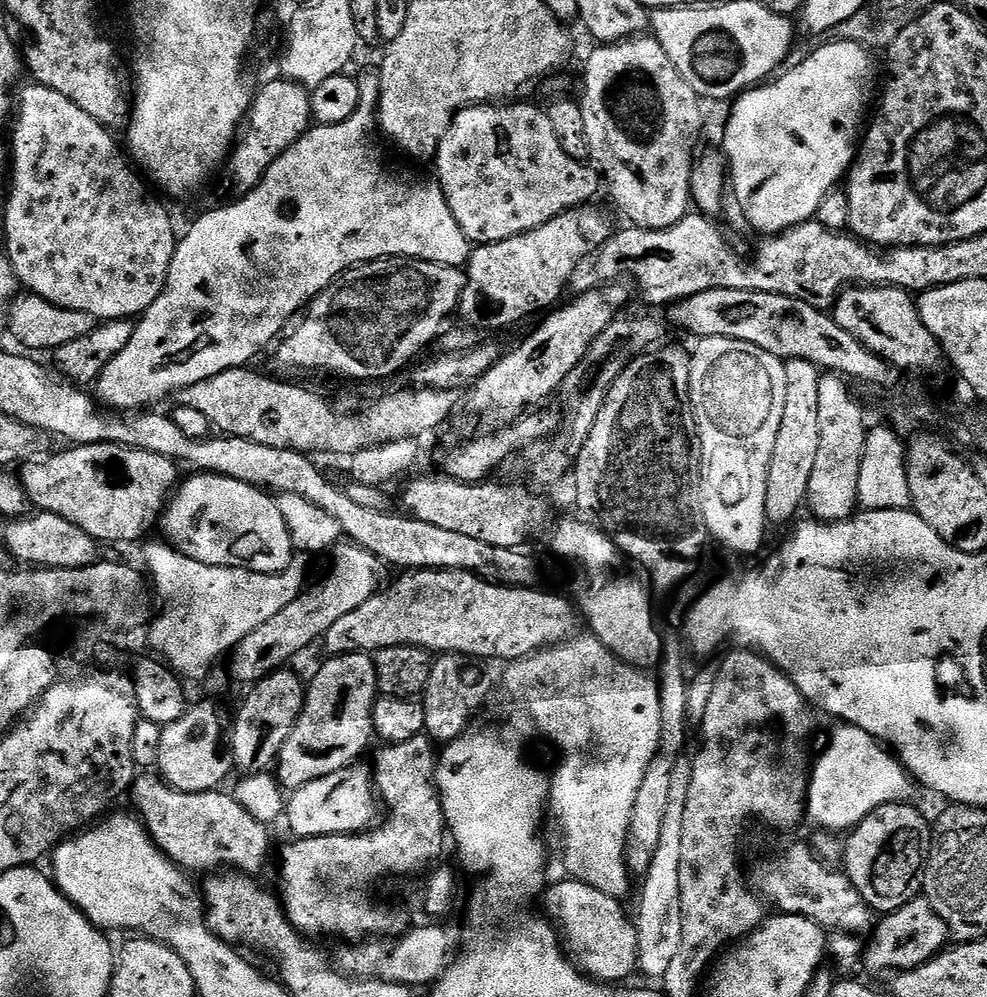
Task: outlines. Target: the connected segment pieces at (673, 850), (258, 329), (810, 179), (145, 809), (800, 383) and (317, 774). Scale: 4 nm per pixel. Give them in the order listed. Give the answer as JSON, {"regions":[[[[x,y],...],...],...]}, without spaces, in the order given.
{"regions":[[[[685,752],[674,766],[659,844],[651,860],[651,866],[643,877],[645,880],[640,898],[640,910],[638,914],[636,913],[636,925],[639,930],[638,968],[641,973],[644,972],[656,980],[663,979],[669,970],[671,961],[678,954],[682,933],[685,930],[685,923],[682,922],[681,896],[682,833],[694,761],[695,759]]],[[[375,71],[368,72],[359,77],[360,81],[360,105],[358,110],[346,122],[341,124],[321,124],[313,126],[304,133],[304,137],[286,154],[278,157],[264,173],[264,179],[241,198],[237,204],[228,204],[225,208],[216,208],[205,216],[200,216],[192,224],[188,233],[179,237],[176,253],[172,259],[171,272],[168,275],[166,286],[162,294],[154,302],[154,306],[147,309],[144,315],[139,317],[135,325],[133,337],[121,353],[117,354],[101,373],[94,384],[95,395],[101,405],[112,410],[148,410],[153,406],[160,406],[167,396],[175,397],[184,388],[189,388],[200,382],[206,382],[222,374],[229,372],[231,368],[242,368],[251,365],[251,360],[283,330],[288,324],[288,319],[295,312],[303,313],[311,305],[312,301],[326,291],[334,281],[350,268],[358,268],[362,264],[369,264],[372,260],[386,260],[389,258],[407,258],[410,260],[429,260],[435,264],[445,264],[451,268],[467,265],[470,255],[470,242],[466,234],[458,226],[450,206],[446,202],[444,192],[440,189],[435,179],[423,180],[420,176],[411,176],[400,168],[391,168],[384,161],[380,148],[376,145],[378,128],[378,109],[380,107],[380,78]]],[[[837,39],[831,43],[810,53],[785,76],[777,75],[771,82],[740,93],[731,105],[732,117],[724,128],[722,145],[730,169],[730,188],[736,191],[736,200],[745,218],[764,232],[760,234],[779,234],[809,223],[819,213],[825,198],[839,185],[836,183],[849,175],[858,155],[858,137],[865,123],[864,111],[868,108],[872,87],[876,84],[876,68],[868,53],[871,51],[865,45]]],[[[140,774],[137,775],[130,789],[131,796],[132,804],[136,807],[135,815],[142,821],[152,841],[173,864],[181,869],[189,873],[204,872],[203,874],[223,869],[225,866],[231,866],[244,874],[260,874],[263,870],[264,863],[268,860],[268,851],[272,848],[272,840],[268,837],[269,825],[256,820],[254,815],[248,813],[227,791],[226,793],[224,790],[179,792],[177,788],[165,784],[159,775]]],[[[789,360],[783,365],[782,380],[785,385],[786,408],[783,410],[782,426],[775,442],[767,480],[766,510],[769,525],[773,527],[788,523],[807,501],[810,476],[814,470],[819,449],[819,403],[821,369],[805,360]]],[[[349,651],[345,655],[328,658],[321,666],[320,673],[313,678],[312,684],[310,680],[304,708],[286,746],[280,752],[279,761],[274,768],[279,783],[285,789],[295,790],[306,786],[306,782],[314,778],[326,778],[326,774],[334,774],[357,763],[361,759],[360,755],[367,750],[368,743],[374,740],[372,712],[376,708],[377,699],[376,662],[371,655]]]]}

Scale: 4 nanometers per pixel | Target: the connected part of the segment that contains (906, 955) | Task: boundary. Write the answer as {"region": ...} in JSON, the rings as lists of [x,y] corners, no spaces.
{"region":[[[917,898],[909,902],[906,906],[902,906],[896,912],[887,913],[883,917],[884,920],[875,927],[871,933],[870,939],[867,941],[866,951],[862,956],[862,964],[866,969],[869,968],[872,972],[892,972],[891,974],[899,974],[908,972],[912,968],[921,968],[927,964],[933,956],[945,951],[946,945],[950,940],[950,933],[944,919],[938,915],[932,901],[927,898]]]}

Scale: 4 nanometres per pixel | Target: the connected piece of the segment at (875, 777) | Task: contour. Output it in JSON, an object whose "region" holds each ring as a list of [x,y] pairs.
{"region":[[[854,724],[836,727],[840,728],[833,730],[824,757],[810,768],[808,812],[824,827],[821,829],[847,833],[882,806],[915,801],[917,781],[885,745]]]}

